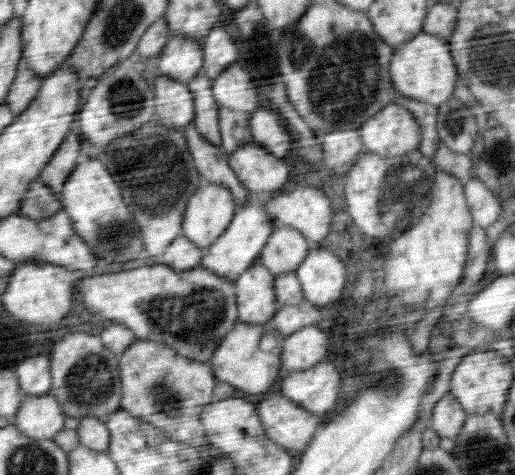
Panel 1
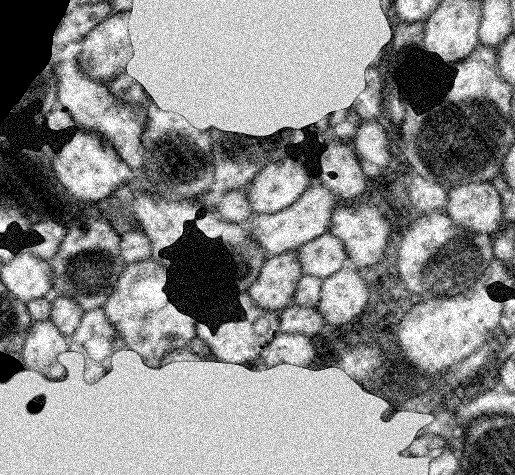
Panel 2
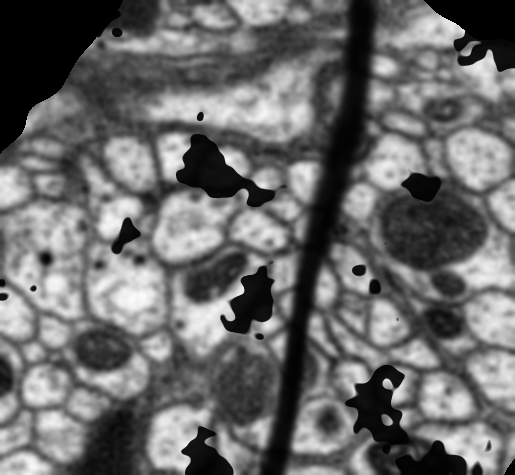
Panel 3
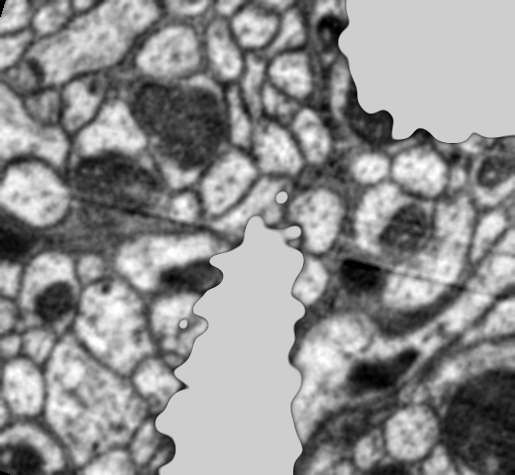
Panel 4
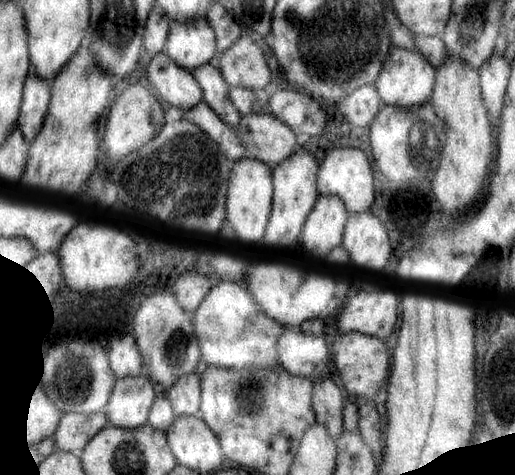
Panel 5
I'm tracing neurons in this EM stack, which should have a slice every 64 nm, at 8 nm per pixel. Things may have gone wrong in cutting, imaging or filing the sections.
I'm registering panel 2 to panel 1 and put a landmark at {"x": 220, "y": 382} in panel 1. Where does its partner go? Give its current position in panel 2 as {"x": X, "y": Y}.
{"x": 197, "y": 340}

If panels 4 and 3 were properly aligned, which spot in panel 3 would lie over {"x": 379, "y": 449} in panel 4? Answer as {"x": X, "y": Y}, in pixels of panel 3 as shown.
{"x": 226, "y": 12}

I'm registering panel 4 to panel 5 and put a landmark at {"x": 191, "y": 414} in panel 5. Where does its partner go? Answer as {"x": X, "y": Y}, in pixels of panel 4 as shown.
{"x": 37, "y": 357}

